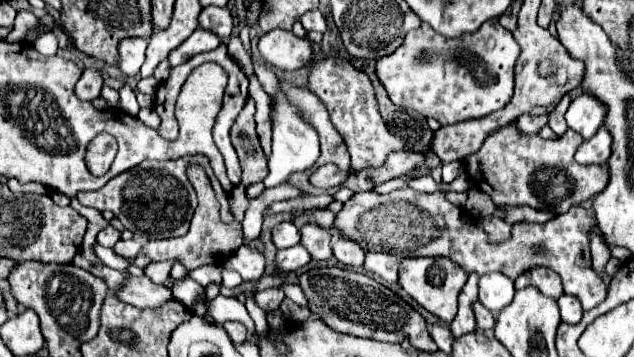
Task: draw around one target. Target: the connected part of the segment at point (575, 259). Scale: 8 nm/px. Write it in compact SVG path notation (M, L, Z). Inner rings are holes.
M410 187L386 195L362 191L352 195L342 211L336 213L332 229L342 237L356 241L366 253L386 251L400 257L446 257L460 265L468 275L478 273L480 277L498 271L516 279L526 269L548 265L562 277L564 293L574 295L586 311L606 299L604 281L594 273L590 257L590 235L596 229L596 219L582 205L576 205L568 213L556 215L546 223L514 223L510 239L494 245L476 221L468 221L464 211L446 199L444 191L418 193ZM538 245L544 245L542 255L532 253L532 247Z

